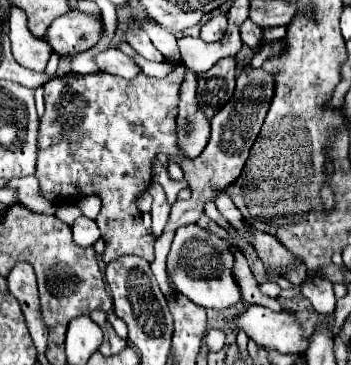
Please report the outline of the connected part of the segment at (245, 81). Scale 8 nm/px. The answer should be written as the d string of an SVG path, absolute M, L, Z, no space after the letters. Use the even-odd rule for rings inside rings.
M245 66L241 76L237 78L235 94L221 108L221 112L211 118L211 138L209 138L209 144L205 146L205 150L201 152L201 156L197 156L193 160L185 160L181 156L169 156L181 164L185 178L191 184L193 198L187 202L179 202L171 208L169 222L167 222L163 234L155 242L155 262L151 264L151 270L153 270L153 274L159 282L159 288L163 290L165 296L171 296L171 288L167 284L167 254L169 254L175 230L187 222L197 222L205 210L203 208L205 202L213 202L219 192L225 192L239 178L239 174L247 162L249 150L251 150L251 146L253 146L253 142L261 130L261 124L265 120L267 108L271 104L273 88L275 88L275 76L263 72L263 68L249 70L249 66Z

